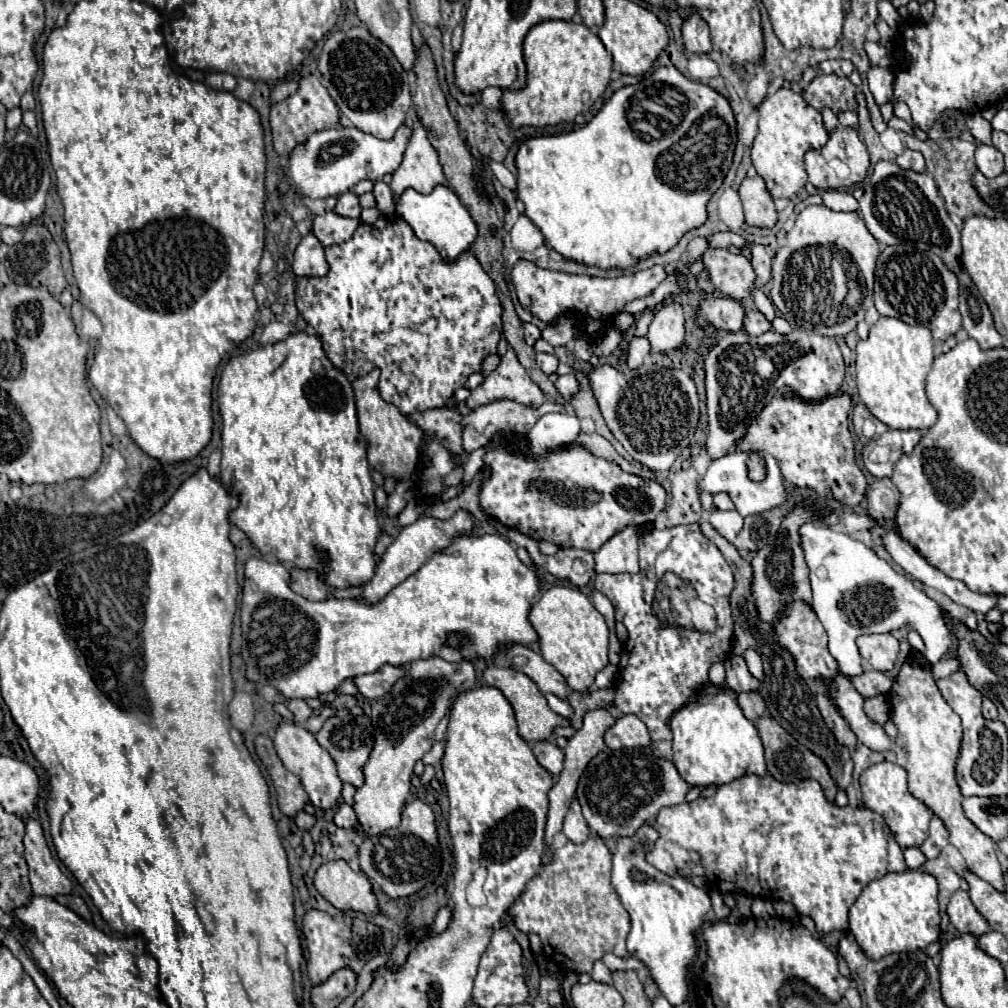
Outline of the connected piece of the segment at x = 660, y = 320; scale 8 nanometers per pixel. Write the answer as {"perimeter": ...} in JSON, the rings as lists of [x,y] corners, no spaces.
{"perimeter":[[[676,301],[664,303],[664,307],[654,315],[648,331],[648,341],[652,353],[666,353],[684,341],[684,313],[682,305]]]}

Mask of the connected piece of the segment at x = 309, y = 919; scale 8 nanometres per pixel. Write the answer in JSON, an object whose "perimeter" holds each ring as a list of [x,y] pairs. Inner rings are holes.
{"perimeter":[[[310,909],[304,915],[304,921],[302,921],[302,933],[304,933],[304,939],[306,939],[306,947],[308,947],[306,975],[310,977],[310,981],[314,985],[326,981],[334,971],[342,969],[342,967],[348,967],[350,955],[352,955],[352,945],[350,945],[352,931],[342,919],[334,921],[334,917],[330,917],[328,913]]]}

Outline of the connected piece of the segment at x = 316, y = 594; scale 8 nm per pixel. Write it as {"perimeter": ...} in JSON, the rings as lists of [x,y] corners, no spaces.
{"perimeter":[[[290,569],[290,587],[308,601],[324,601],[330,591],[318,579],[316,571],[302,571],[302,569]]]}

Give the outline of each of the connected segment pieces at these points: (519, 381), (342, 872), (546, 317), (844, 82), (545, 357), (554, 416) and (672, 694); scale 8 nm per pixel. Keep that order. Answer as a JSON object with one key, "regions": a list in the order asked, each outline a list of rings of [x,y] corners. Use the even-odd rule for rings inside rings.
{"regions":[[[[510,347],[500,357],[500,365],[476,389],[470,391],[466,407],[476,409],[500,397],[532,407],[538,407],[546,401],[544,391],[540,391],[540,387],[534,381],[530,381],[530,375],[520,365],[516,353]]],[[[330,861],[316,871],[316,889],[340,911],[378,913],[378,901],[364,873],[354,873],[346,861]]],[[[518,261],[512,271],[512,279],[514,279],[516,293],[518,293],[522,307],[528,309],[530,313],[534,313],[538,319],[552,323],[558,315],[562,315],[564,311],[570,311],[570,309],[574,309],[580,317],[608,319],[608,317],[616,315],[624,307],[626,301],[646,297],[648,293],[652,293],[666,279],[666,273],[664,273],[664,267],[654,265],[644,271],[624,273],[620,277],[610,279],[610,277],[554,273],[554,271],[540,269],[530,261]]],[[[836,73],[818,75],[816,79],[812,79],[812,83],[802,89],[802,97],[818,111],[828,107],[836,115],[840,111],[858,113],[856,85],[848,77],[838,77]]],[[[536,353],[536,363],[546,375],[554,373],[558,367],[558,359],[554,355],[548,355],[548,353]]],[[[548,413],[538,419],[538,423],[528,433],[530,439],[530,453],[540,457],[552,447],[570,445],[580,435],[580,419],[568,413]]],[[[696,523],[676,525],[676,527],[668,527],[668,529],[652,529],[652,531],[646,531],[640,535],[640,573],[636,573],[636,575],[630,575],[630,573],[596,575],[594,585],[596,585],[596,591],[604,593],[612,601],[614,611],[616,611],[616,621],[622,621],[630,635],[622,647],[622,655],[620,655],[620,677],[616,681],[614,707],[620,713],[632,713],[640,721],[644,721],[646,727],[650,729],[652,741],[672,739],[672,733],[668,727],[672,713],[676,713],[680,707],[684,707],[686,701],[690,699],[690,695],[708,683],[708,669],[714,663],[722,663],[730,657],[732,635],[734,635],[734,621],[732,621],[732,613],[730,613],[730,593],[734,587],[732,567],[726,563],[726,559],[718,551],[718,547],[702,535],[702,531]],[[666,573],[674,573],[682,581],[692,583],[692,587],[698,593],[698,599],[708,603],[714,609],[714,613],[716,613],[716,629],[714,631],[706,633],[706,631],[688,629],[682,625],[666,625],[654,615],[652,605],[654,605],[656,585]]]]}

